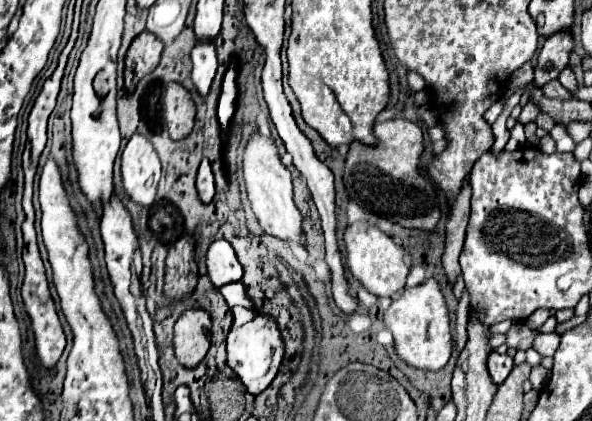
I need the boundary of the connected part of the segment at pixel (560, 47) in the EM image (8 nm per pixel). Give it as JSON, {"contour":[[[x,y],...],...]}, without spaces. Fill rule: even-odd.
{"contour":[[[571,32],[569,34],[555,34],[553,38],[547,38],[543,48],[539,50],[539,56],[537,56],[533,84],[537,88],[541,88],[549,80],[555,80],[559,76],[559,72],[569,64],[571,50],[573,50]]]}

